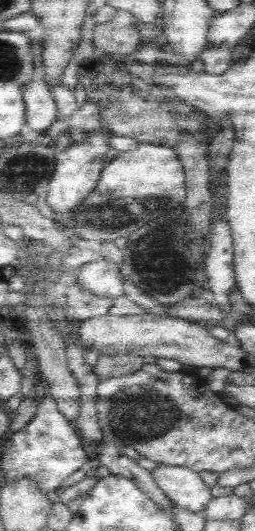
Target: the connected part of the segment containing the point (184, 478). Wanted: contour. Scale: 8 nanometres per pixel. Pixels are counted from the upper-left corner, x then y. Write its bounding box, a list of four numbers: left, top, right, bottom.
[150,465,212,511]

